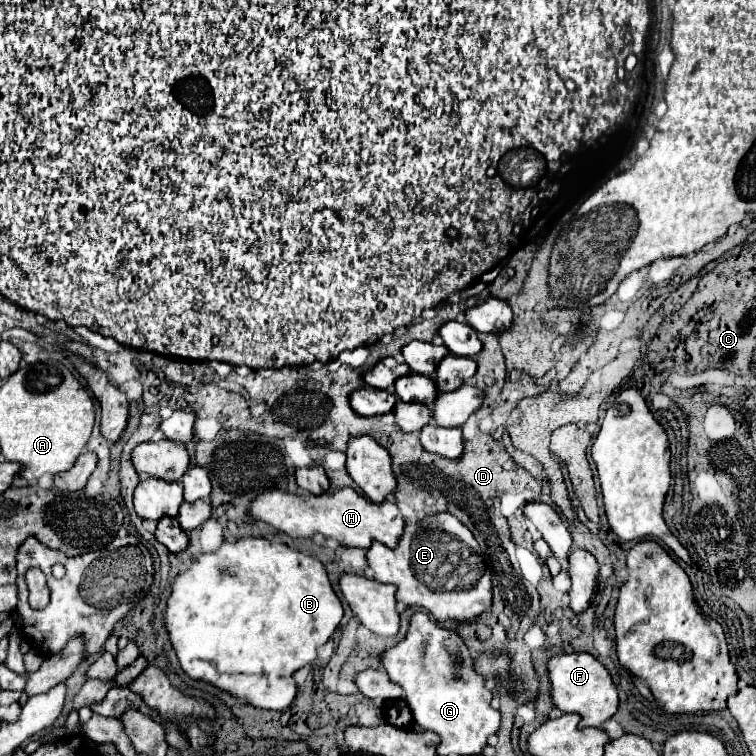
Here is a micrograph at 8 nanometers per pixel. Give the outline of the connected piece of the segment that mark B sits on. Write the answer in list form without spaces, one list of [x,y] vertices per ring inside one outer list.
[[[267,538],[227,540],[217,552],[201,554],[187,572],[181,572],[175,578],[165,612],[173,648],[181,668],[191,678],[211,682],[255,708],[272,711],[282,711],[293,704],[297,686],[291,676],[317,658],[317,648],[331,638],[341,618],[343,606],[327,578],[325,566],[315,556]]]

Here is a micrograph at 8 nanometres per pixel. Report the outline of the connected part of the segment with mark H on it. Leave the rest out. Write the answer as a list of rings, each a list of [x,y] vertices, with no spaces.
[[[341,488],[335,492],[329,490],[321,496],[293,496],[283,490],[267,490],[251,502],[249,514],[293,538],[311,538],[315,532],[321,532],[327,538],[339,540],[343,546],[357,548],[369,548],[373,542],[395,548],[405,528],[403,516],[393,502],[385,500],[383,504],[373,504],[371,500],[359,496],[353,488]]]

